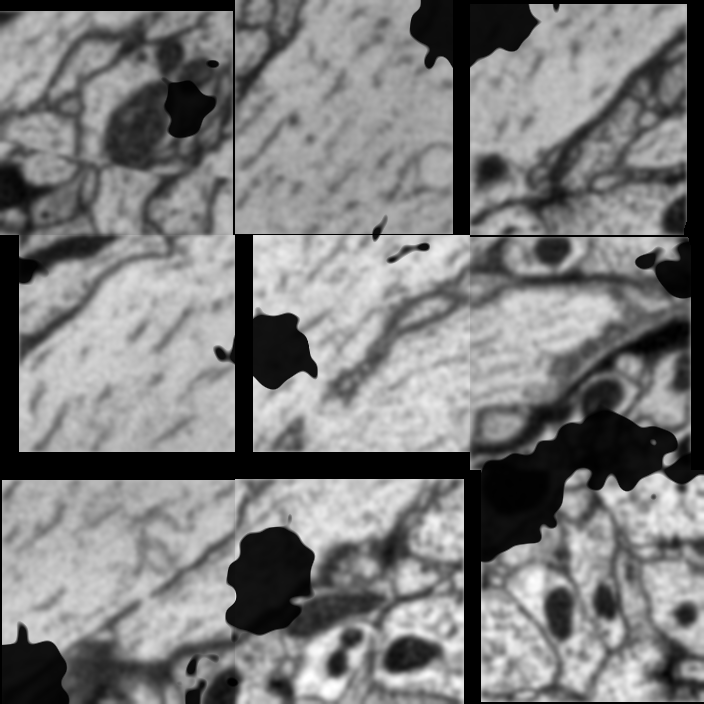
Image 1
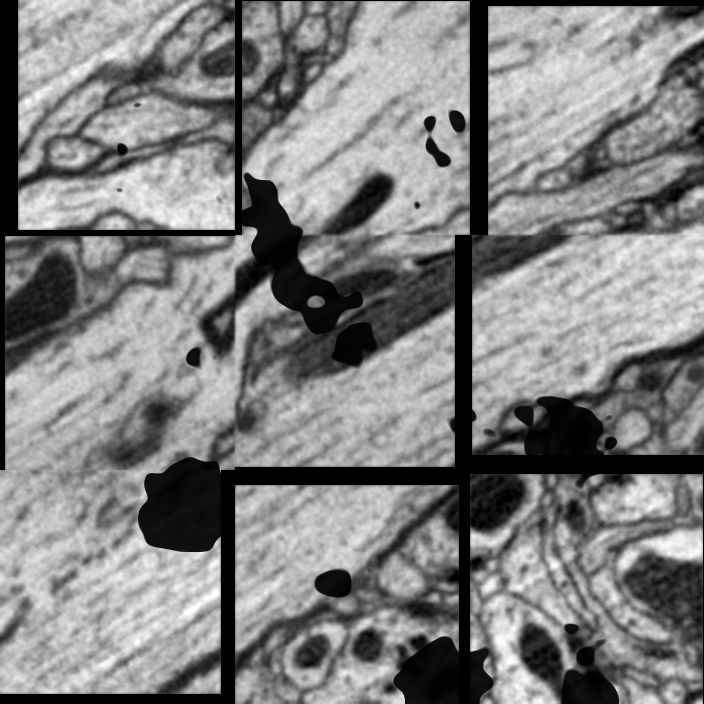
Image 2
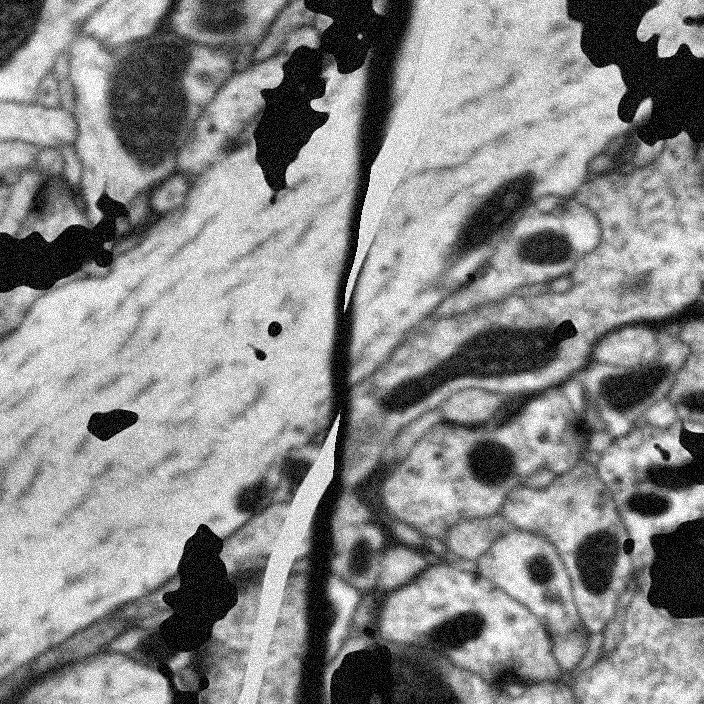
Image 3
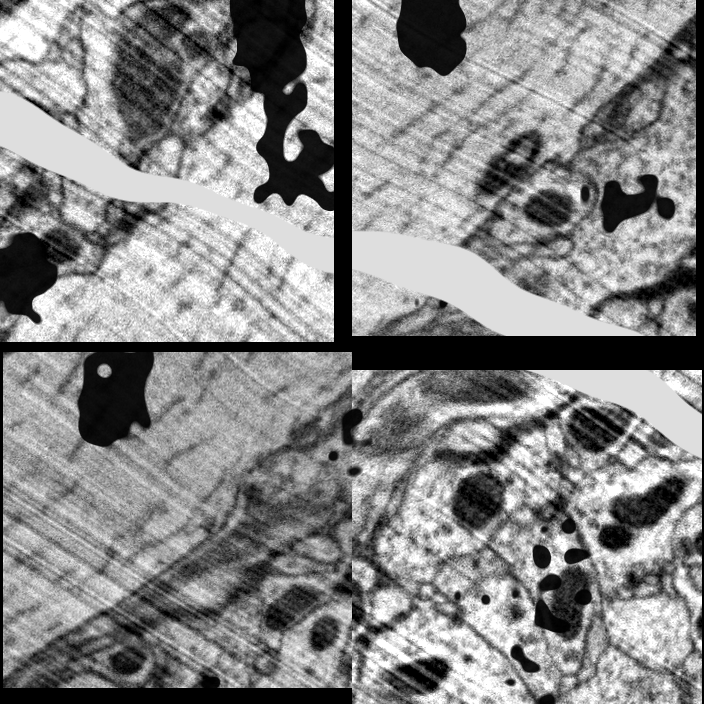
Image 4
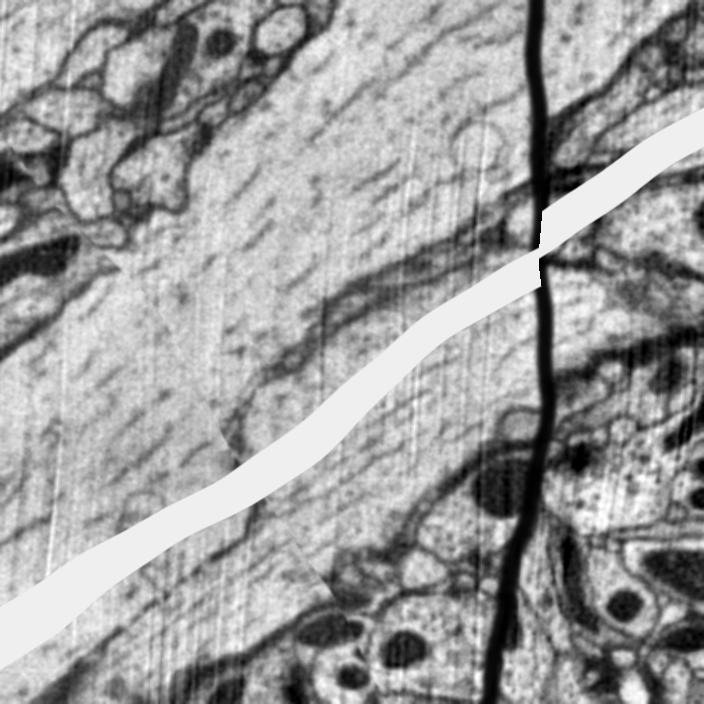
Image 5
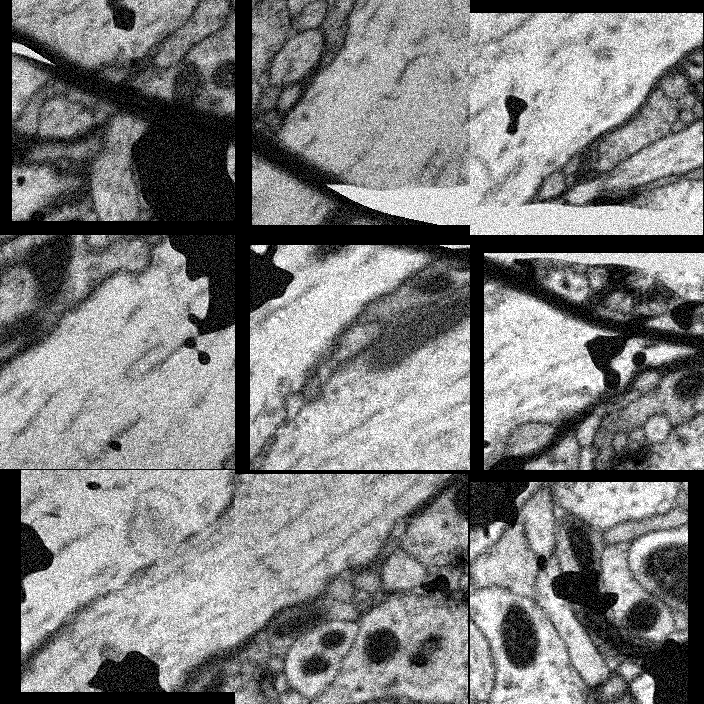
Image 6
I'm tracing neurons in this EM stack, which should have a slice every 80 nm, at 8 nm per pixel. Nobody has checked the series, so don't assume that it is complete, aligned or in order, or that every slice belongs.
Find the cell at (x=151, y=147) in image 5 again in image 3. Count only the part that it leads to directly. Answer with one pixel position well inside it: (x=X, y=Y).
(x=174, y=192)

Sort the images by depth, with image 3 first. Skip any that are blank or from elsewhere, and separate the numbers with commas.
3, 4, 1, 5, 6, 2

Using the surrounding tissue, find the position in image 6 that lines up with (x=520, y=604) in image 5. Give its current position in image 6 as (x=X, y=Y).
(x=533, y=611)

